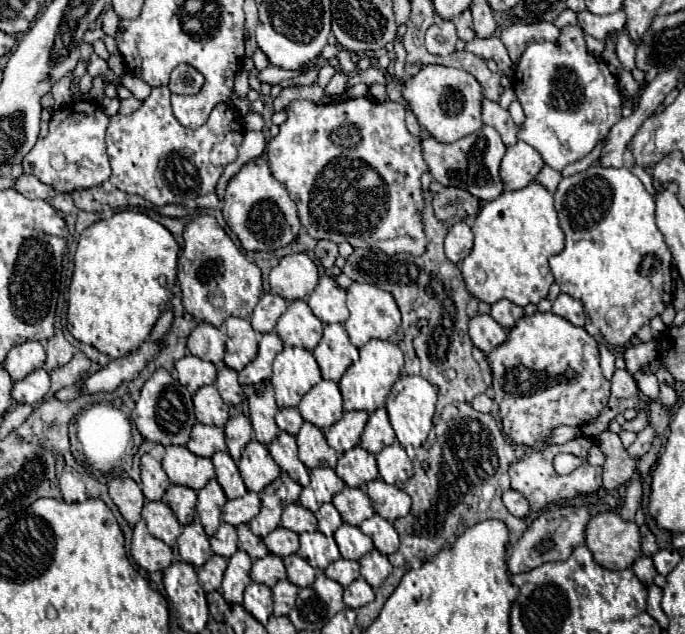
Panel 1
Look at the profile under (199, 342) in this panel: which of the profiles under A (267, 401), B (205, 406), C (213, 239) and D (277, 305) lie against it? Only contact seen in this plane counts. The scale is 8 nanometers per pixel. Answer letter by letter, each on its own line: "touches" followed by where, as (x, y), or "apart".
A: apart
B: apart
C: touches (209, 323)
D: apart

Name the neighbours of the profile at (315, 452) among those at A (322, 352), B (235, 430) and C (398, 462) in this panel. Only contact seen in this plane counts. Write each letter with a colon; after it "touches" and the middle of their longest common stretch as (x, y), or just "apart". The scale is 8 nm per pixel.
A: apart
B: apart
C: apart

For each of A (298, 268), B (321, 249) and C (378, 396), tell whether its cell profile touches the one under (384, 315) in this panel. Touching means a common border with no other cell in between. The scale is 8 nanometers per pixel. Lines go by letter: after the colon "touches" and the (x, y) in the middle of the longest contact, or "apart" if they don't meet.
A: apart
B: apart
C: touches (371, 339)

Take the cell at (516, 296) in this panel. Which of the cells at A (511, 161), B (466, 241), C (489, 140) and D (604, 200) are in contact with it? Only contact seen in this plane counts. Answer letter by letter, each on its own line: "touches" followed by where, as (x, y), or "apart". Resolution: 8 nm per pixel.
A: touches (521, 187)
B: touches (472, 246)
C: touches (495, 199)
D: touches (563, 236)

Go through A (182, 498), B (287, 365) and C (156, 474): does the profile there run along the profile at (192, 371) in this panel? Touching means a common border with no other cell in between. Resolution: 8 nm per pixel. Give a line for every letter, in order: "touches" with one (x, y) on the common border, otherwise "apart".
A: apart
B: apart
C: apart

